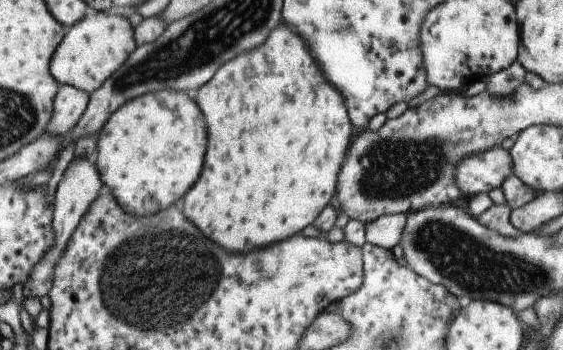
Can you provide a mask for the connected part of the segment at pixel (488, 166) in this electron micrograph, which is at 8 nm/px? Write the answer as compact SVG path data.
M501 146L462 158L454 168L454 180L463 198L500 188L503 180L511 174L513 164L510 153Z

